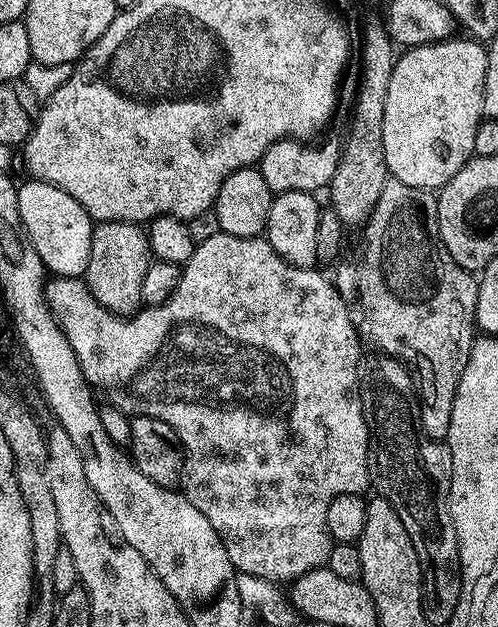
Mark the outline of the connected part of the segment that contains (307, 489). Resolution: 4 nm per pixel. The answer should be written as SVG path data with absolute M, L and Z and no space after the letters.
M220 232L196 245L193 256L189 256L187 263L181 267L179 283L173 296L165 300L165 304L140 309L130 316L110 314L91 295L91 290L82 277L55 276L45 286L49 308L57 324L65 332L88 382L92 387L99 389L100 386L107 393L106 401L124 414L144 414L157 420L165 420L165 424L169 424L169 428L177 432L185 455L182 493L191 501L193 508L197 508L197 512L201 512L201 516L205 516L205 520L213 524L213 532L221 536L221 544L225 544L225 552L229 552L229 560L238 573L251 573L276 584L290 583L305 572L326 567L333 545L325 524L329 504L333 504L337 496L363 494L371 481L367 471L369 432L363 415L363 401L359 398L359 383L355 381L361 369L361 334L357 329L356 319L355 322L351 319L347 302L339 295L338 288L318 272L323 273L315 268L306 270L289 264L268 244L266 237L242 238Z

